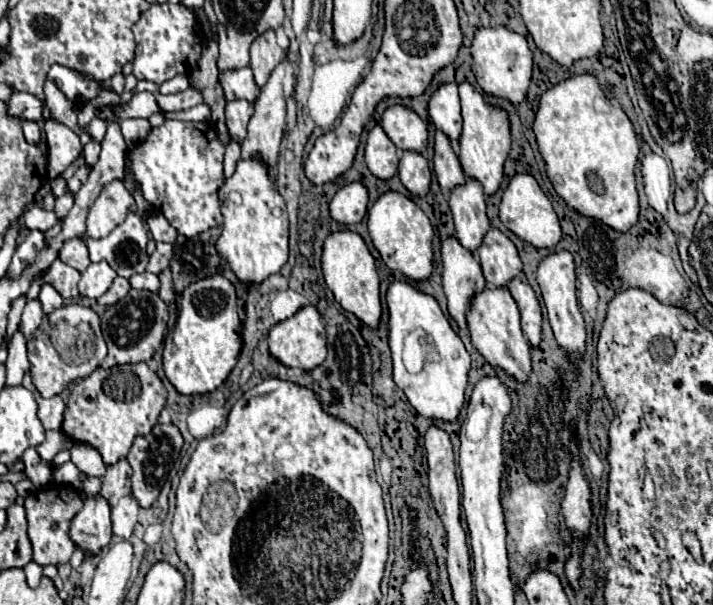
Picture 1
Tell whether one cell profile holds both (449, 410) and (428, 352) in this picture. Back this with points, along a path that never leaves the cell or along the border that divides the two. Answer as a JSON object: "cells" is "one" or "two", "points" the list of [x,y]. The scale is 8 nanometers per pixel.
{"cells":"one","points":[[442,382]]}

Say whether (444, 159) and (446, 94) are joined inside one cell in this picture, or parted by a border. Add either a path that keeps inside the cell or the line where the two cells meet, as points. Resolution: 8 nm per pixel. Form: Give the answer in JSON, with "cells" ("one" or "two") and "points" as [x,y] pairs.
{"cells":"two","points":[[437,130],[442,131],[447,136],[447,139],[449,139],[449,141],[451,141],[451,143],[454,145],[454,148],[457,149]]}

